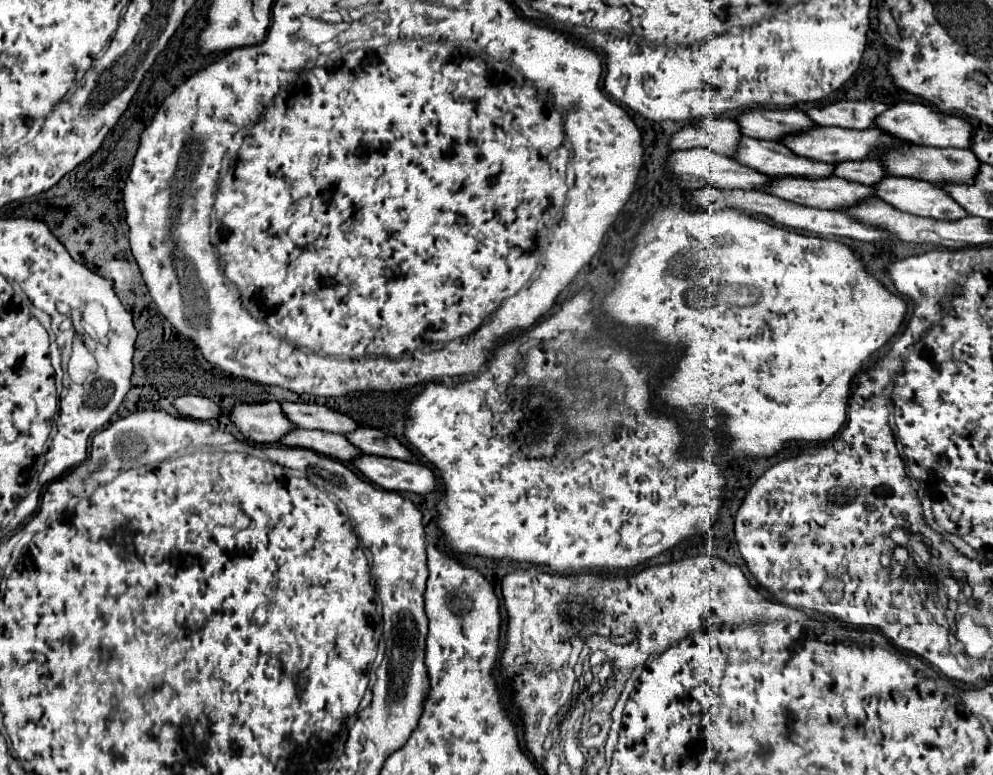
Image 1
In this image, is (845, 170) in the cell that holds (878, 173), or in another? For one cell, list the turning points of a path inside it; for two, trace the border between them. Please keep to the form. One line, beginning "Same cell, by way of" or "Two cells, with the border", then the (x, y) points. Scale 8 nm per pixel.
Same cell, by way of (856, 174)

